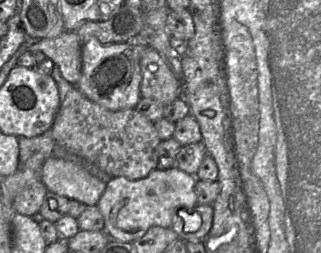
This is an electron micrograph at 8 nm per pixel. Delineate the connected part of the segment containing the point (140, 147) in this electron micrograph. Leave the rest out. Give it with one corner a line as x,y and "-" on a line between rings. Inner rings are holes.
74,86
61,101
50,131
59,145
75,155
91,173
107,183
112,177
142,179
157,168
161,138
154,123
136,109
109,110
88,99
77,86

